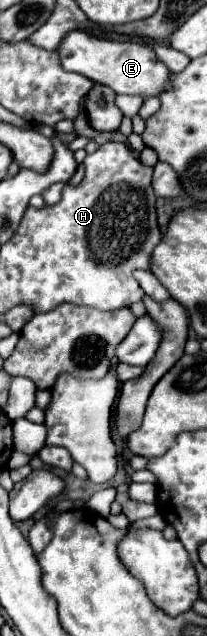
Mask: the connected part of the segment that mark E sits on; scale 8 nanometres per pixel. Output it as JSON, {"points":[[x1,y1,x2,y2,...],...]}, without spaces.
{"points":[[71,32,63,38,57,52,67,72,83,74,97,84,109,86,117,94,129,94,129,96,135,94,147,100,171,90,169,68,155,56,155,52,149,46,140,41,105,40,105,38,89,36,85,32]]}

